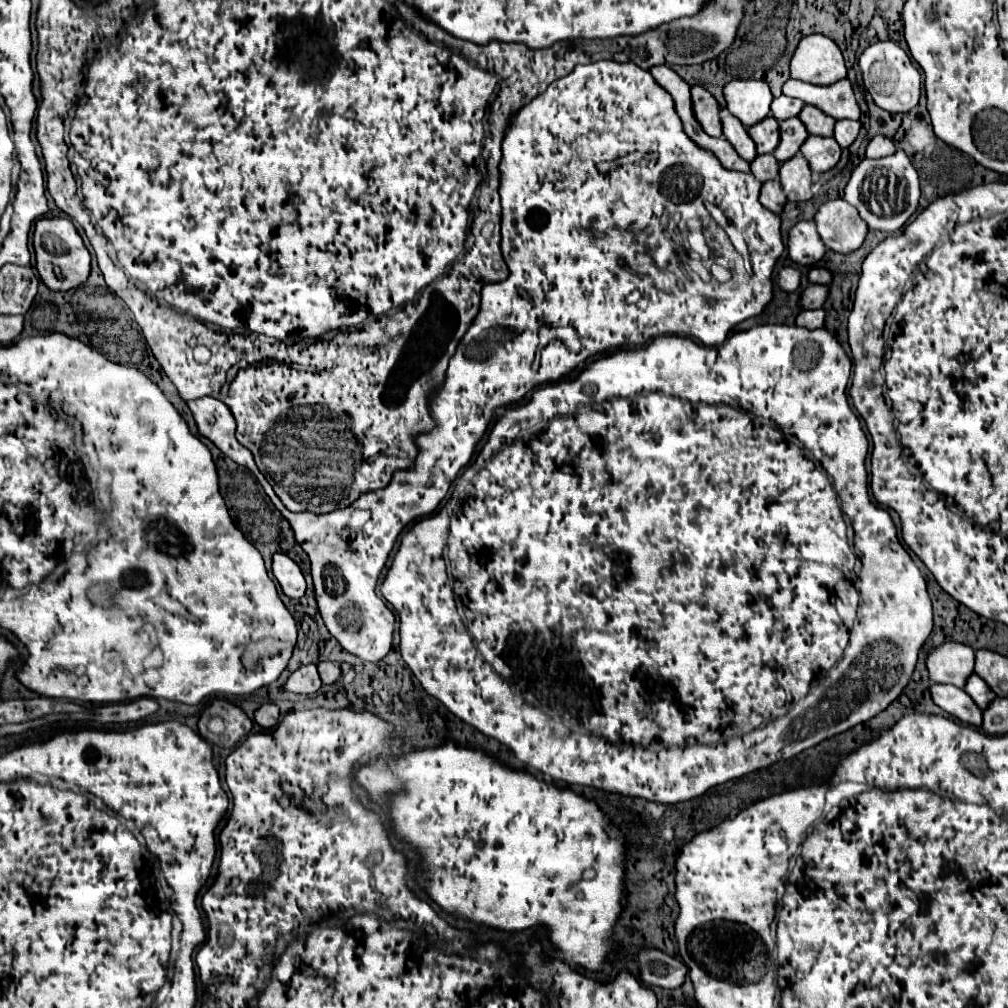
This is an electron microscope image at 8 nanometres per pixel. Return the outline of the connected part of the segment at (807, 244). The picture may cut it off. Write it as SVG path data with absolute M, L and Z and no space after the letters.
M805 220L805 222L795 224L789 230L787 254L795 264L801 264L801 266L813 266L823 258L825 246L819 240L815 222Z

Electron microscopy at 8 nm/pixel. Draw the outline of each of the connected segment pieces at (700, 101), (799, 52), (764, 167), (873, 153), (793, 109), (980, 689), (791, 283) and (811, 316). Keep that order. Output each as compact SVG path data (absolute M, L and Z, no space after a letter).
M701 86L691 88L691 102L695 120L699 120L699 126L703 132L707 132L713 138L721 136L721 120L719 120L719 106L715 98Z
M811 34L801 38L797 50L793 52L789 74L795 80L831 86L847 76L847 68L839 46L831 38Z
M773 154L757 156L757 158L751 162L751 174L757 176L759 182L775 180L775 178L779 176L779 162L775 160Z
M875 136L869 140L865 156L867 158L881 158L881 156L889 156L893 152L895 152L895 144L887 136Z
M779 96L773 100L771 104L771 116L777 120L777 122L783 122L787 118L793 118L801 112L805 104L801 100L795 100L795 98L787 98L787 96Z
M971 674L971 676L967 678L967 684L965 684L963 690L973 698L973 702L975 702L981 710L985 710L987 704L995 698L995 692L993 692L993 690L985 684L985 680L979 678L977 674Z
M785 266L779 270L777 274L777 286L783 290L783 292L795 292L801 284L801 274L799 270L791 268L791 266Z
M803 310L795 318L795 326L803 326L803 328L809 328L809 330L815 330L815 328L823 326L823 320L825 320L825 312L823 310Z

